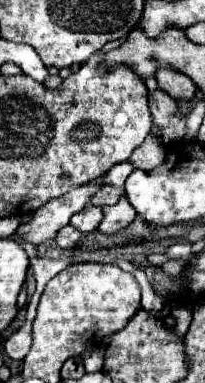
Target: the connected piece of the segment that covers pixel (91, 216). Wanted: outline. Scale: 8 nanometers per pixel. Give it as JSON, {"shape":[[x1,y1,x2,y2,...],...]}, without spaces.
{"shape":[[89,204,89,206,85,206,85,210,81,210,79,214,73,214,71,224,73,224,77,230,81,230,83,234,89,234,89,232,95,232,95,230,97,230,101,218,103,218,103,210]]}

